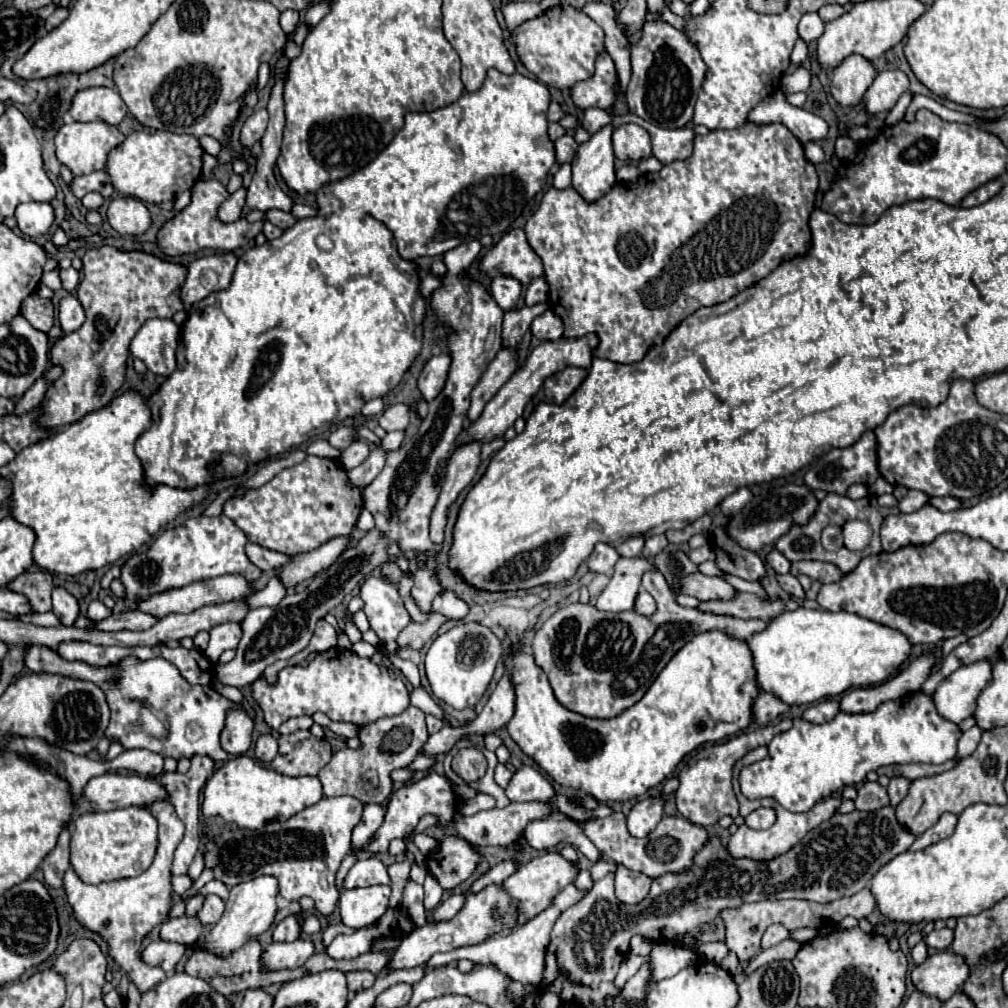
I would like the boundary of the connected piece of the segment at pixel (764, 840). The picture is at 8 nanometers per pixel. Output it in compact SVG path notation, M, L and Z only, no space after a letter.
M757 746L757 748L753 748L749 754L745 754L741 760L735 762L735 766L733 766L733 790L735 790L735 796L737 796L739 804L741 804L741 814L747 816L747 814L749 814L751 810L755 810L755 808L773 808L775 814L777 814L777 820L775 820L775 824L773 824L769 830L753 830L753 828L747 828L745 824L739 826L737 832L731 836L731 840L729 840L729 844L727 844L727 850L729 850L729 854L731 854L733 858L749 858L749 860L755 860L755 862L769 862L769 860L773 860L773 858L777 858L777 856L789 852L807 832L811 832L813 828L817 828L821 822L829 820L829 818L837 812L837 808L839 808L839 804L841 804L839 798L833 798L833 796L831 796L831 798L827 798L827 800L817 802L817 806L813 806L813 810L809 810L809 812L805 812L805 814L793 814L793 812L789 812L789 810L777 806L777 802L773 802L773 800L747 800L747 798L741 794L741 790L739 790L739 782L737 782L739 770L741 770L743 766L749 766L749 764L757 762L757 760L763 760L765 756L767 756L767 748L765 748L765 746Z

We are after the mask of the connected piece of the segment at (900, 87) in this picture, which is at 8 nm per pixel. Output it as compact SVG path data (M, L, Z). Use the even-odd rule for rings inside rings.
M883 70L865 92L865 108L869 114L879 116L889 112L899 96L909 90L909 78L903 70Z

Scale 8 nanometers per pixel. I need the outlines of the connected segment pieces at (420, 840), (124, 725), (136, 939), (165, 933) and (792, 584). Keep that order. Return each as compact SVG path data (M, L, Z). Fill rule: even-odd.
M415 834L413 844L419 848L419 852L421 852L423 856L431 854L431 850L433 850L433 848L437 848L437 840L435 840L435 838L431 838L431 836L427 836L427 834Z
M25 646L25 666L31 672L51 672L51 674L65 674L69 678L81 678L97 682L107 698L111 708L111 722L105 730L105 736L113 742L119 740L125 748L147 748L153 752L159 752L163 756L179 758L191 758L193 754L207 754L217 762L225 762L229 756L221 748L219 734L225 728L227 714L231 710L243 710L243 706L227 700L211 686L191 686L175 664L171 664L165 658L153 658L147 662L137 662L137 658L127 658L119 666L107 666L107 668L93 668L85 662L69 662L61 658L53 648L47 646ZM141 706L151 710L157 720L161 720L161 736L153 736L143 728L145 718L141 720L143 712Z
M165 800L155 802L149 808L149 812L159 822L159 846L157 846L153 864L141 876L91 886L91 884L83 884L79 880L79 876L73 872L73 868L69 868L65 872L65 894L73 908L75 920L85 930L99 934L107 942L109 956L129 974L131 982L139 988L139 992L151 990L153 986L157 986L157 982L165 980L165 972L159 966L149 966L143 962L143 956L141 956L143 944L141 942L169 914L171 862L173 862L173 852L185 834L185 824L177 818L175 806L171 802L165 802Z
M179 916L173 920L167 920L161 926L161 938L169 942L181 942L187 946L193 946L193 942L203 934L203 924L197 916Z
M793 574L777 576L777 580L779 580L781 588L783 588L785 592L789 592L793 598L797 598L797 600L805 600L805 590L803 590L803 586L799 584L799 580L797 580Z

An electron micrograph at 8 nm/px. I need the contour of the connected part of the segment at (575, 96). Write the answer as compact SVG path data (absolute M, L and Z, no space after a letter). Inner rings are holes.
M601 52L595 60L595 74L589 80L577 82L571 88L571 100L581 110L587 110L591 106L607 110L615 102L613 92L615 82L617 82L615 66L607 58L607 52Z

